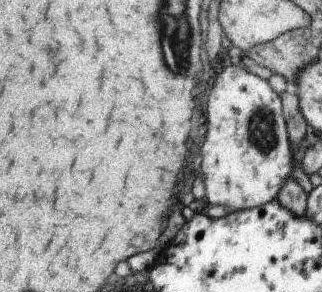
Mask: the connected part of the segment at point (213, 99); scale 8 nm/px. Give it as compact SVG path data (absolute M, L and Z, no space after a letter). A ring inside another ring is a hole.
M223 65L217 71L213 87L207 95L205 107L207 133L201 145L199 177L203 177L205 199L203 207L225 207L231 213L245 209L261 209L261 205L277 199L281 185L293 173L293 153L287 137L287 123L283 119L281 97L273 89L273 81L259 79L257 75L245 71L241 65Z

